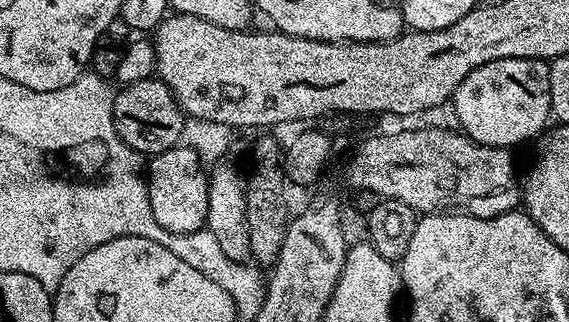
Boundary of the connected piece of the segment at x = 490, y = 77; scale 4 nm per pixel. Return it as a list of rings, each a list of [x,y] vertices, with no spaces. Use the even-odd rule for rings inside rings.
[[[499,58],[487,62],[459,82],[453,91],[452,108],[461,123],[458,124],[460,131],[475,142],[516,149],[516,144],[532,136],[540,137],[546,131],[545,123],[551,120],[549,65],[544,60],[531,58]]]

